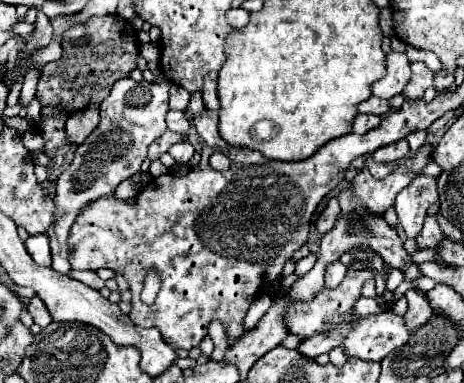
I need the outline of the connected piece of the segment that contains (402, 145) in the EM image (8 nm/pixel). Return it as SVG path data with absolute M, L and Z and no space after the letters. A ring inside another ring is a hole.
M401 139L397 143L391 143L391 145L385 145L385 147L377 149L373 153L373 159L381 161L381 163L393 163L397 159L403 159L407 153L409 153L409 143L405 139Z

